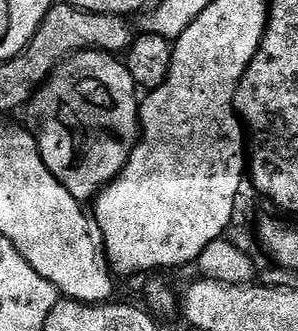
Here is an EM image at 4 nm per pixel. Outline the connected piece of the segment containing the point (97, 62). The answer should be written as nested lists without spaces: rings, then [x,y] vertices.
[[[81,52],[75,58],[64,61],[56,72],[48,79],[48,83],[36,93],[34,109],[36,108],[36,128],[34,135],[42,158],[81,202],[91,201],[103,188],[116,179],[126,166],[130,154],[136,149],[136,141],[140,139],[140,106],[141,97],[134,78],[130,78],[130,70],[123,59],[106,52]]]

